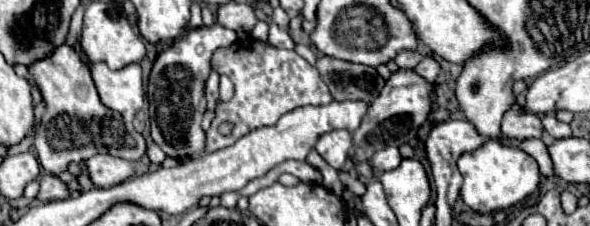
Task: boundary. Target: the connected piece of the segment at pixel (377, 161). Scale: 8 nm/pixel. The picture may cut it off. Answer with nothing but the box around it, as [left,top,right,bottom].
[372,147,402,173]

